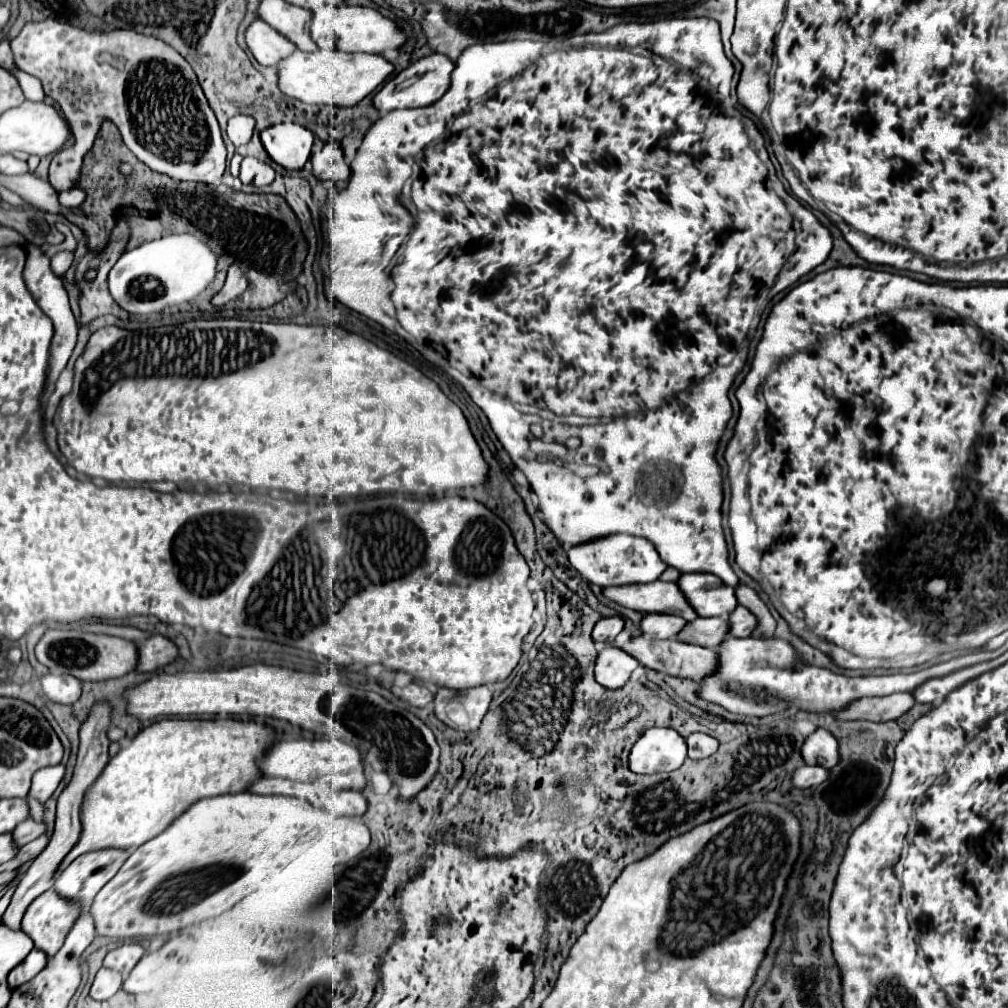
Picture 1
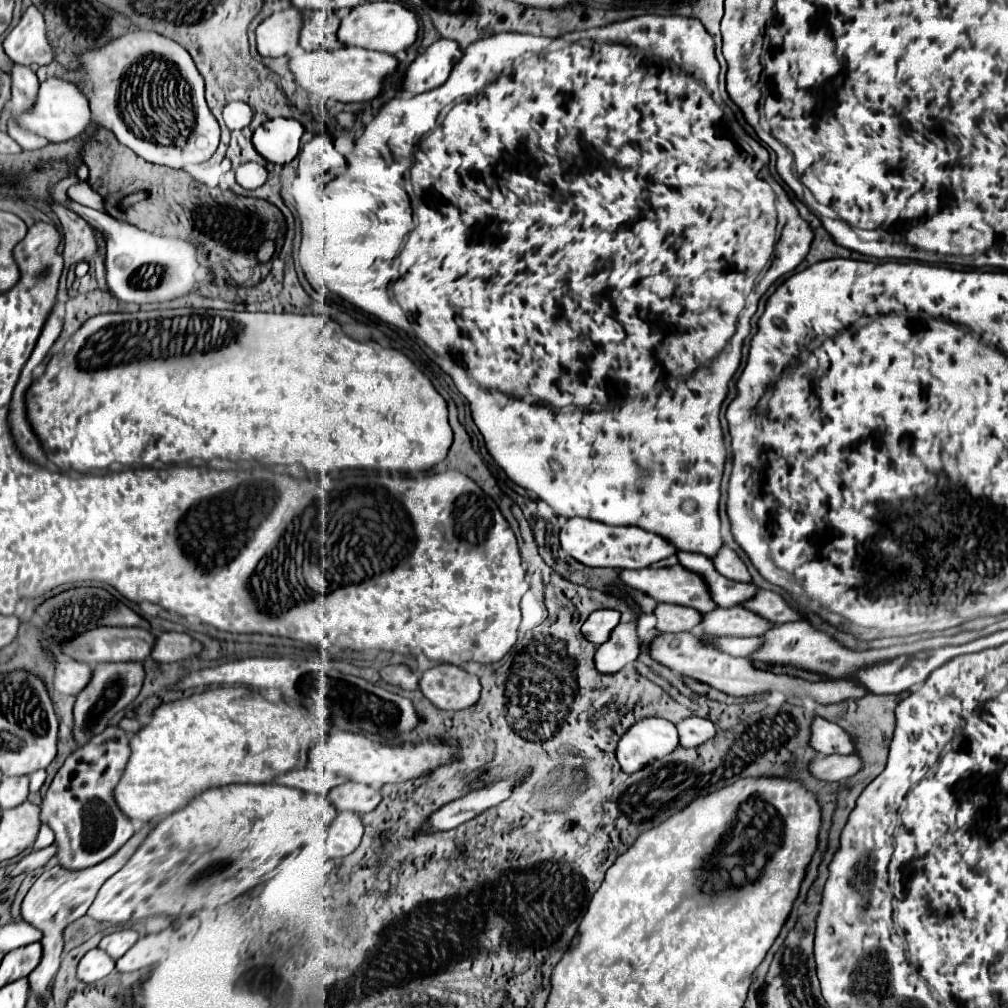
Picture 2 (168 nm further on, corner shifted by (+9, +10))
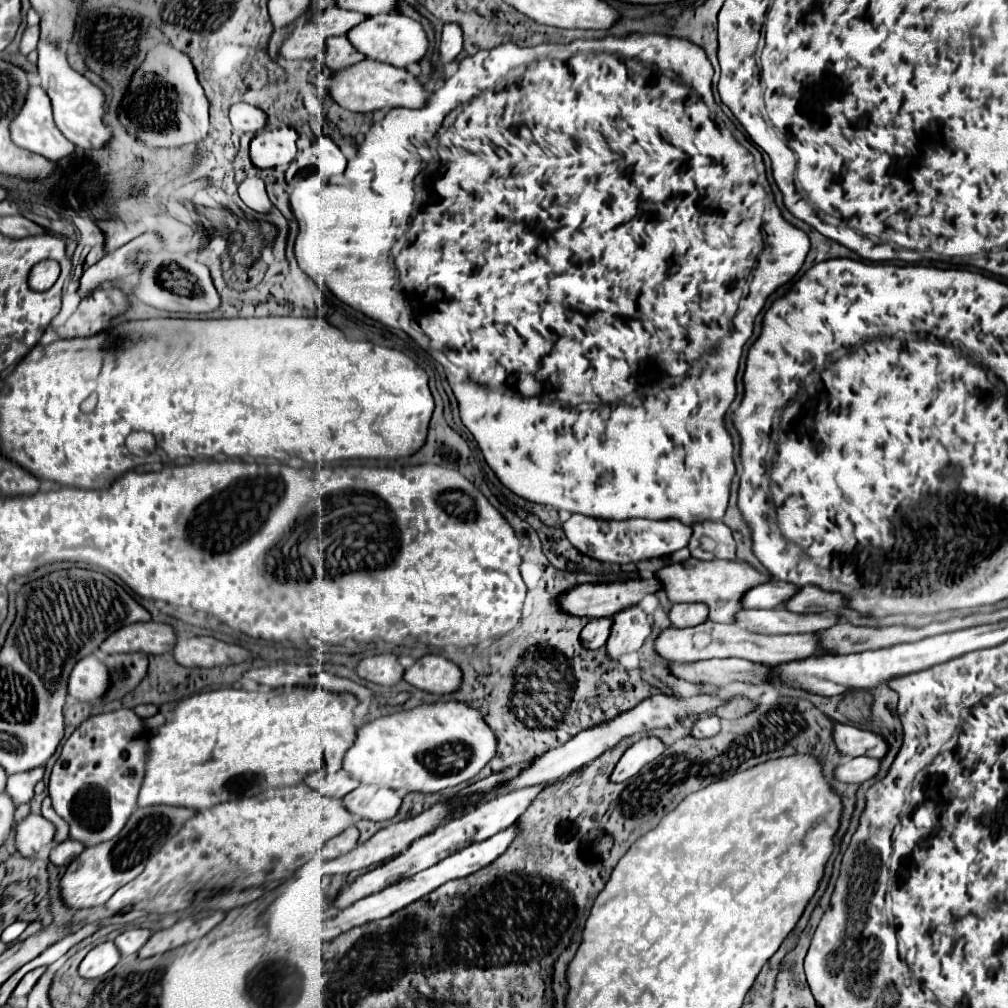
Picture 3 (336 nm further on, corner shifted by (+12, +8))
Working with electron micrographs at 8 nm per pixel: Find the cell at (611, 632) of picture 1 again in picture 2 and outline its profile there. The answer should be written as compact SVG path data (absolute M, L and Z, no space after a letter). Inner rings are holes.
M595 611L589 615L589 619L583 623L581 633L585 635L587 641L601 645L603 641L609 639L611 629L619 623L619 611Z

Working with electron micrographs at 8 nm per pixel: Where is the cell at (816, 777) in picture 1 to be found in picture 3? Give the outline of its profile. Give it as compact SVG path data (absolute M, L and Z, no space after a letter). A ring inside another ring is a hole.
M846 757L842 763L836 767L836 779L844 783L864 783L872 779L880 769L880 761L872 757Z

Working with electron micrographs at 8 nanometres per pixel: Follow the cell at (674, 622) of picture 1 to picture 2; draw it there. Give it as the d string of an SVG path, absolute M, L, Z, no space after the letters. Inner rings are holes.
M659 603L655 607L655 617L657 617L657 625L655 629L659 633L677 633L677 631L691 631L699 625L701 621L701 613L691 609L691 607L681 607L681 605L667 605L667 603Z

